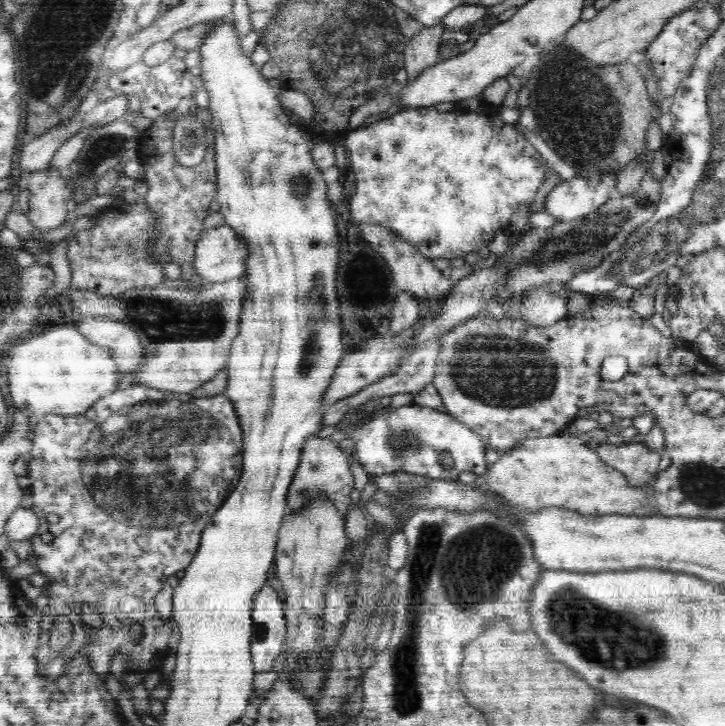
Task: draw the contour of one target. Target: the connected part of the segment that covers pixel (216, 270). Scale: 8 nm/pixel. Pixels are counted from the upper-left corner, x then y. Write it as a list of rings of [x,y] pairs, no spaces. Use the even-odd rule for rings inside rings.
[[[224,224],[199,236],[192,267],[205,284],[224,282],[244,275],[248,258],[248,243]]]

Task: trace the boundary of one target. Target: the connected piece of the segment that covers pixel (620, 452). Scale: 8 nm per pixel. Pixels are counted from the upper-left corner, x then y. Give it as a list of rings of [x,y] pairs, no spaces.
[[[614,439],[604,440],[595,449],[598,457],[627,477],[631,488],[650,484],[659,473],[661,454],[653,452],[644,440],[617,445]]]

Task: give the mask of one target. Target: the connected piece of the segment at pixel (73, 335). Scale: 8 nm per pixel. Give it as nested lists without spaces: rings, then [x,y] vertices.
[[[68,323],[56,324],[50,330],[44,330],[40,336],[34,336],[22,344],[16,344],[8,354],[8,364],[3,363],[3,370],[8,376],[8,388],[13,406],[22,409],[29,416],[56,414],[68,416],[86,412],[106,394],[118,388],[120,369],[114,360],[112,351],[106,346],[90,344],[80,331]]]

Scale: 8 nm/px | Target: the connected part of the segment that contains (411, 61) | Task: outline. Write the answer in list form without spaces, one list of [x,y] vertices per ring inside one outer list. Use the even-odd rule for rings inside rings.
[[[444,24],[424,27],[405,44],[406,50],[404,68],[411,83],[425,68],[439,62],[439,49],[443,44]]]

